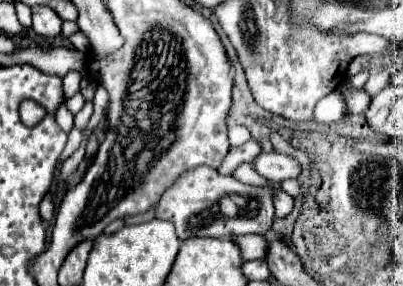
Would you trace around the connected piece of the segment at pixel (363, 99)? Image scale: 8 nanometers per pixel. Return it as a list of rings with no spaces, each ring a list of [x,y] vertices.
[[[345,81],[341,87],[339,87],[339,93],[343,95],[345,99],[345,115],[359,115],[359,113],[365,113],[367,107],[369,107],[369,101],[371,97],[363,91],[363,89],[353,89],[349,87],[349,83]]]

